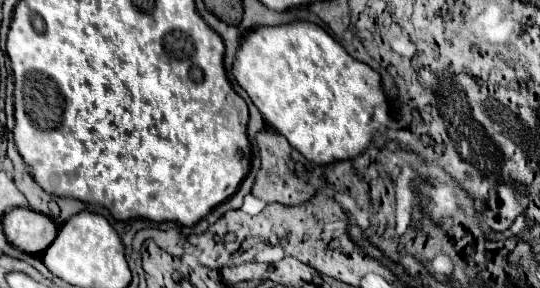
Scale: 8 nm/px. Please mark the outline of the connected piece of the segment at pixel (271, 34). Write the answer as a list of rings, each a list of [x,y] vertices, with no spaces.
[[[311,22],[259,26],[247,32],[233,74],[263,118],[319,166],[355,158],[391,120],[379,72],[351,58],[335,38]]]

